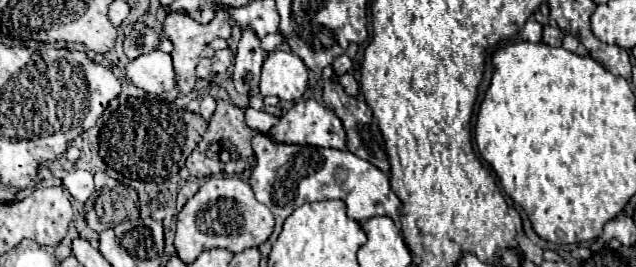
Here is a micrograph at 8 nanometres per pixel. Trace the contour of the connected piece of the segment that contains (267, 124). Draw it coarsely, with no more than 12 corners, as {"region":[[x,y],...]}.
{"region":[[251,107],[245,109],[250,128],[268,133],[278,117]]}

